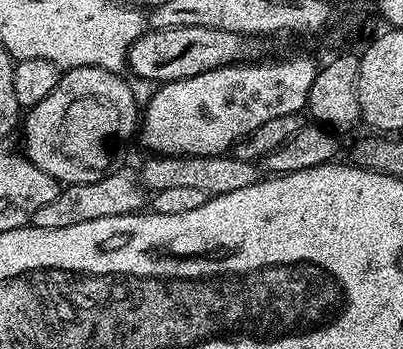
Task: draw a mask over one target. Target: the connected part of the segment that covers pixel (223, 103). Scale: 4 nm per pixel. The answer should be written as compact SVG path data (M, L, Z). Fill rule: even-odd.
M283 57L280 61L263 61L264 59L256 59L250 63L236 63L234 65L226 65L225 67L217 67L213 71L205 71L201 75L193 75L184 81L168 81L160 84L159 89L151 97L151 102L147 105L147 113L141 117L141 137L143 133L143 141L152 150L152 154L161 157L193 157L193 156L217 156L226 154L228 151L234 150L236 142L242 141L244 137L248 137L250 133L257 131L259 127L269 123L269 119L281 119L281 115L293 115L294 113L302 114L307 108L307 100L309 99L309 89L313 87L313 79L317 72L317 64L311 57Z

